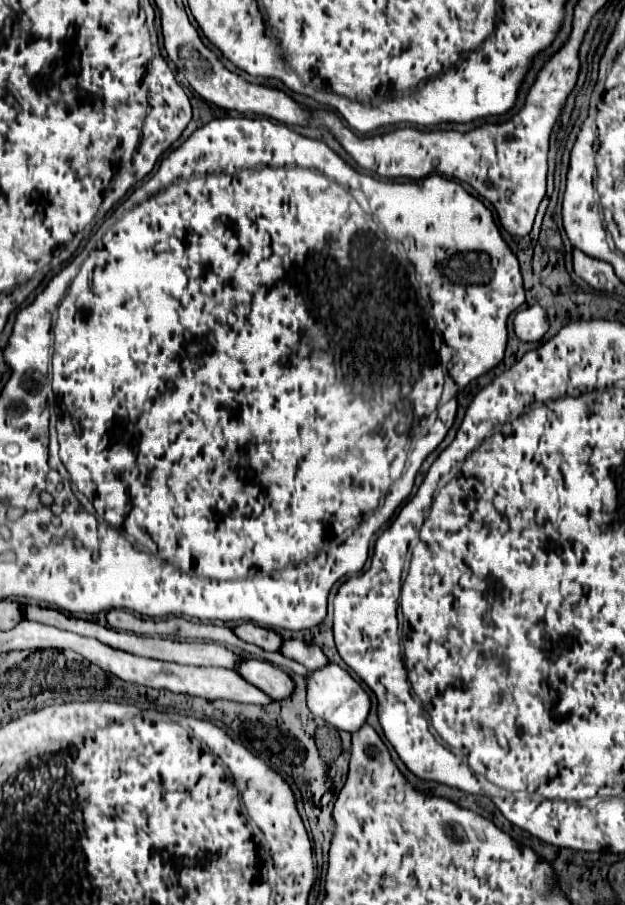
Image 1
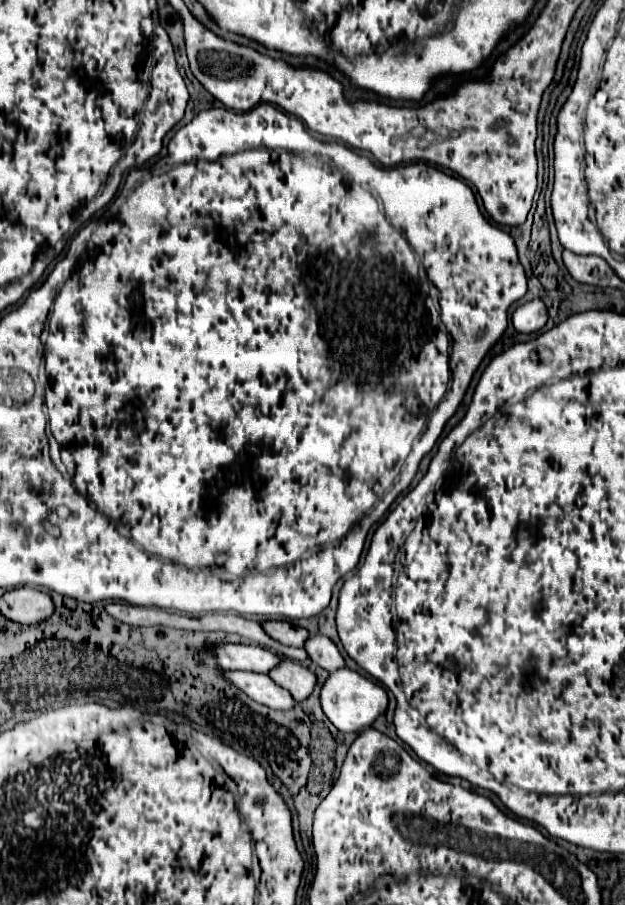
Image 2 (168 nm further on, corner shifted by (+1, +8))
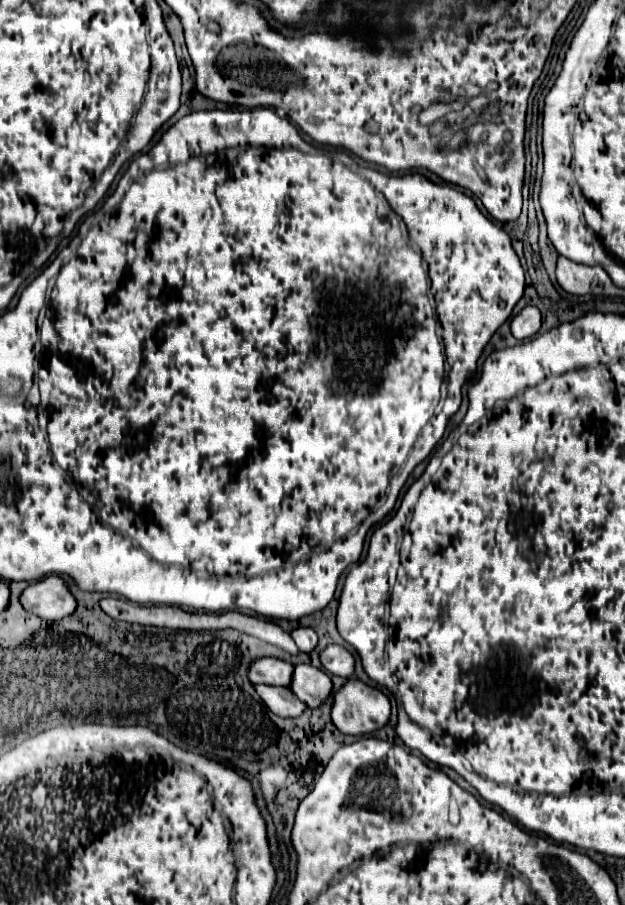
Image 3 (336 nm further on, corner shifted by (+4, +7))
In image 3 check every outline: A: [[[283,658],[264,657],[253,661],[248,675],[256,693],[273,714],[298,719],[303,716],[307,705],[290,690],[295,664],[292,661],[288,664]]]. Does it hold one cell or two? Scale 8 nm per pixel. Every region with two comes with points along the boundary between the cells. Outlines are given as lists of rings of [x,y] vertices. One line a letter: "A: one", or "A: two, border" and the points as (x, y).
A: two, border (255, 685), (263, 683), (288, 687)

